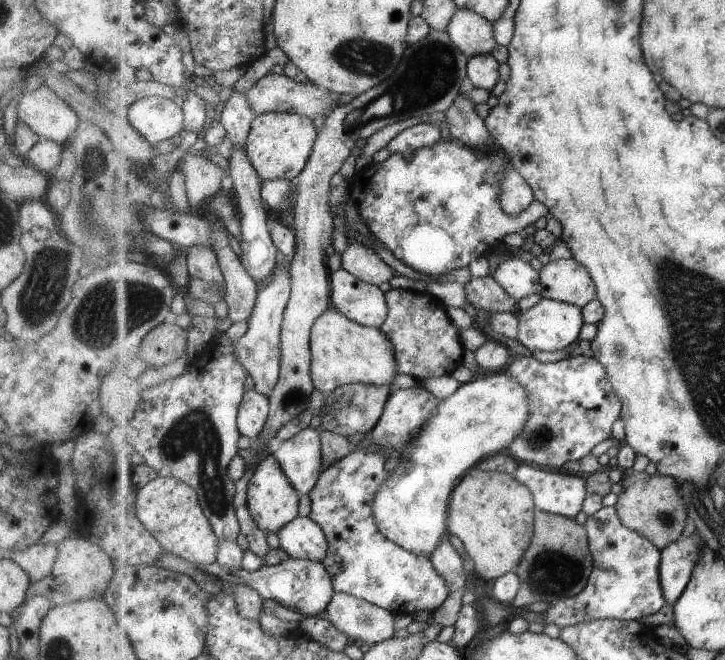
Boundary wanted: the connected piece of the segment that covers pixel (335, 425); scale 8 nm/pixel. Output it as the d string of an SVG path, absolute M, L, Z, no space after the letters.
M352 383L337 388L333 392L337 396L337 402L331 406L329 412L325 412L322 416L321 428L345 437L355 436L355 434L369 434L373 428L376 428L377 422L383 416L385 406L394 389L389 384L376 386L364 383Z

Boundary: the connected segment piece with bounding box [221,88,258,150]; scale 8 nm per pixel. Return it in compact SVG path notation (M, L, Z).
M233 88L221 114L221 122L223 122L223 126L227 126L228 138L233 146L247 150L247 138L249 138L257 116L251 108L247 93L243 94Z

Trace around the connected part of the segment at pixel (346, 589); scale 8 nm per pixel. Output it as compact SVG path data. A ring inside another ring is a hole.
M361 450L351 452L346 458L324 470L319 483L315 484L315 488L311 490L311 498L313 498L311 516L323 528L329 546L328 556L325 556L322 562L333 578L336 592L364 599L389 610L393 615L412 615L415 612L423 612L423 610L429 610L431 614L435 614L435 610L441 608L451 595L449 580L445 580L445 576L437 571L431 560L432 556L415 554L415 552L405 550L403 546L395 544L381 533L373 518L373 500L375 500L379 488L391 476L388 467L391 455L387 453L384 451L383 454L367 454Z

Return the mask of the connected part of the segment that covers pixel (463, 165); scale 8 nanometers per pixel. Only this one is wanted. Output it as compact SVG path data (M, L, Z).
M450 136L447 140L437 140L437 144L429 148L419 148L410 156L392 154L383 163L368 165L357 173L350 184L352 196L363 197L355 207L355 216L361 219L372 237L385 245L397 259L419 273L440 277L451 270L468 267L473 260L481 260L491 250L502 245L505 236L523 232L529 224L535 224L539 218L550 214L549 208L536 199L517 216L505 214L504 208L501 208L501 182L509 168L507 160L511 160L497 146L493 136L487 148L491 154L477 152L475 148Z

